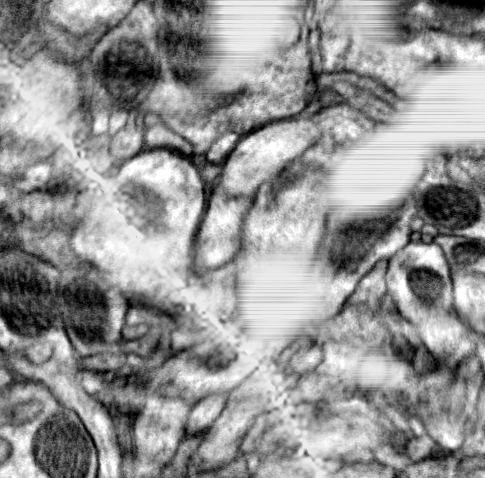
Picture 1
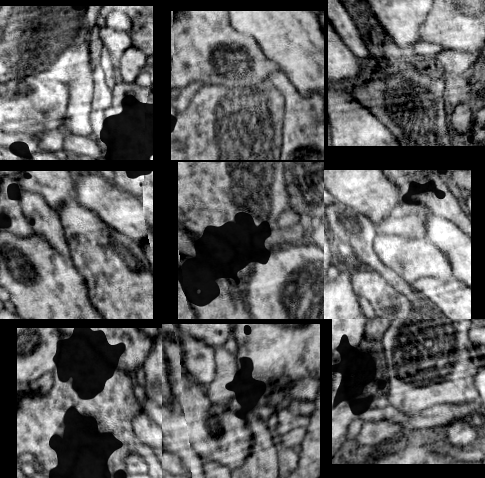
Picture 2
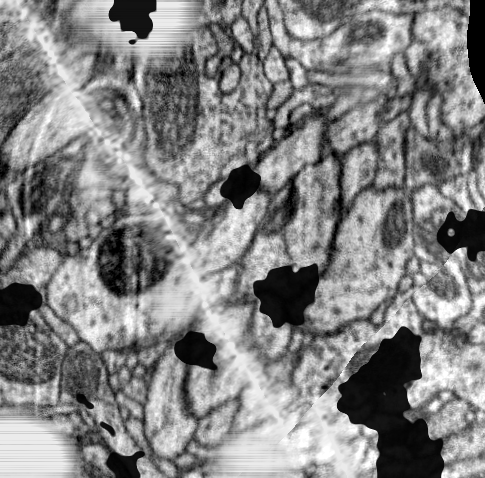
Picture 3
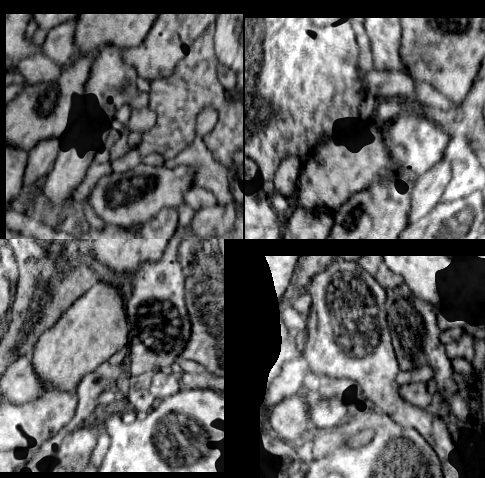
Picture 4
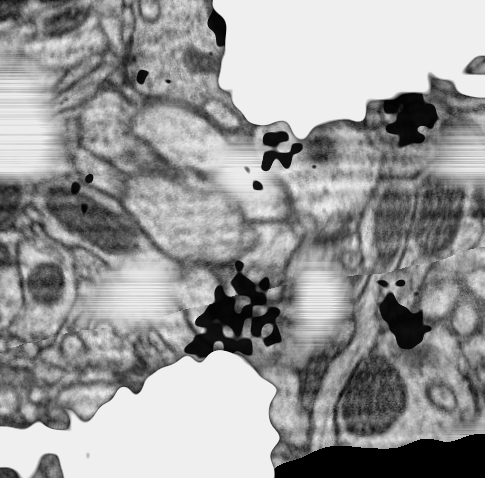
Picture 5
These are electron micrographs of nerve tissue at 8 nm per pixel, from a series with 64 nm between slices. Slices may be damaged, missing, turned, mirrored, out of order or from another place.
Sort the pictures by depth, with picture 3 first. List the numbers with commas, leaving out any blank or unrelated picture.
3, 2, 4, 1, 5

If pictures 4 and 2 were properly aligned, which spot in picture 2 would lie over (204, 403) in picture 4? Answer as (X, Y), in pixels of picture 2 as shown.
(290, 256)

